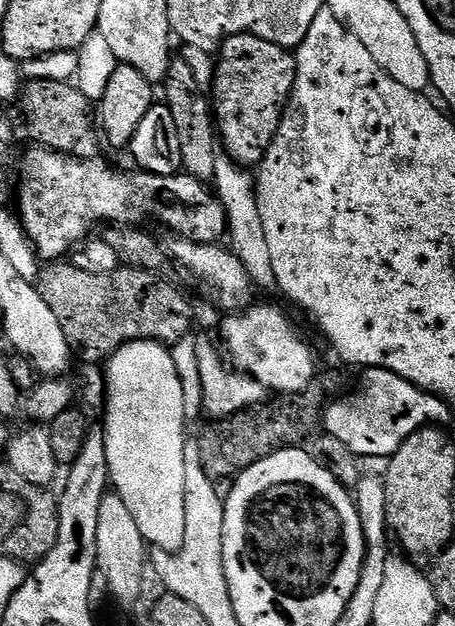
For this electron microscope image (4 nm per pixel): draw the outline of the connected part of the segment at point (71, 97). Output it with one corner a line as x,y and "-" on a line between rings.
30,79
23,92
23,108
28,119
32,145
50,148
52,152
71,154
76,151
78,144
86,142
87,135
91,132
93,102
81,94
78,86
66,80

